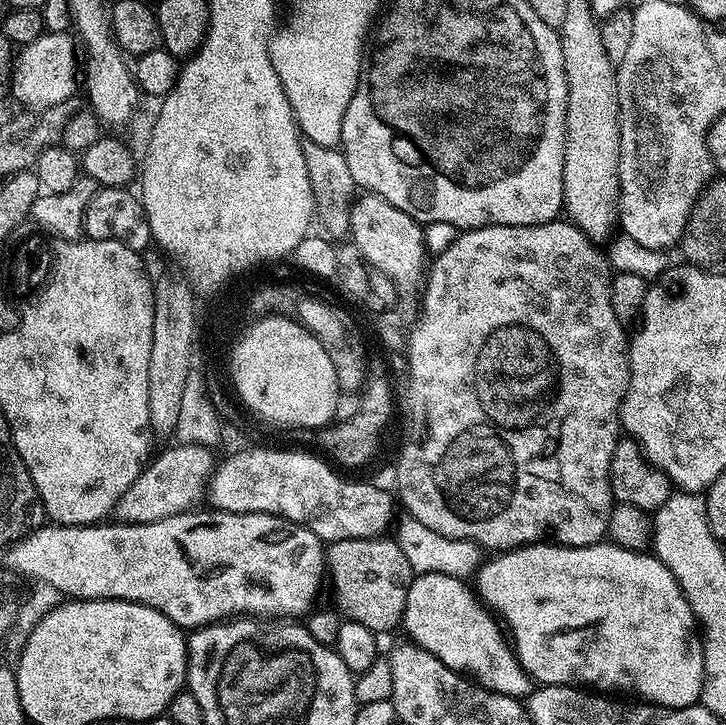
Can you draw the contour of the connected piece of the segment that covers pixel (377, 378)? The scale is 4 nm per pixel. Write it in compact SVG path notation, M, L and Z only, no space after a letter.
M372 355L366 364L365 380L360 388L358 410L346 420L335 421L317 431L319 444L337 465L358 468L364 465L376 452L380 434L385 428L394 408L392 388L386 374L388 366L380 356Z

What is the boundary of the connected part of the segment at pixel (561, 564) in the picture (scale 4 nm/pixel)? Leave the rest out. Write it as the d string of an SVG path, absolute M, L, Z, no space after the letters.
M541 542L526 544L522 548L510 548L493 556L496 556L493 560L485 559L476 569L474 581L476 580L477 589L475 588L475 591L478 596L478 591L480 591L479 599L506 625L507 635L514 645L516 661L524 668L524 673L531 676L537 685L583 686L585 689L595 690L600 694L629 692L632 695L629 697L639 698L641 701L657 704L663 708L689 708L691 704L701 699L704 691L704 642L698 631L696 616L690 610L690 602L686 602L686 594L682 586L674 578L674 574L666 570L666 566L657 556L647 551L635 552L619 548L611 542L601 542L581 548L565 548L563 544Z

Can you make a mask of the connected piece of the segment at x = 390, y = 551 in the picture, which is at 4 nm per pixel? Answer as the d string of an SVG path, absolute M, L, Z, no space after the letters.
M371 536L334 540L327 545L324 562L330 584L332 580L332 596L336 599L334 607L344 620L362 622L362 626L377 634L401 627L406 610L406 594L412 585L414 573L395 539Z

